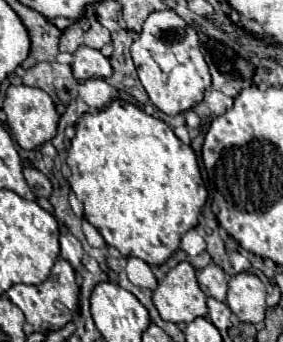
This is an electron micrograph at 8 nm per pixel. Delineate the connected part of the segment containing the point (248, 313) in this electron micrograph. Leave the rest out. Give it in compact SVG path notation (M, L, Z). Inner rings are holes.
M239 273L229 279L227 305L245 323L263 323L265 319L265 285L253 273Z

